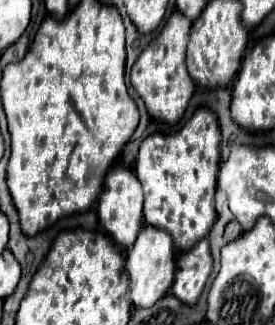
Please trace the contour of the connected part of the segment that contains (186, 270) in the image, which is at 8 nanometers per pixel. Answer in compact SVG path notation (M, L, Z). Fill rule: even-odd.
M203 238L187 252L181 252L177 258L175 282L171 286L173 296L181 298L185 304L195 304L205 288L205 282L211 274L213 258L209 250L209 240Z

